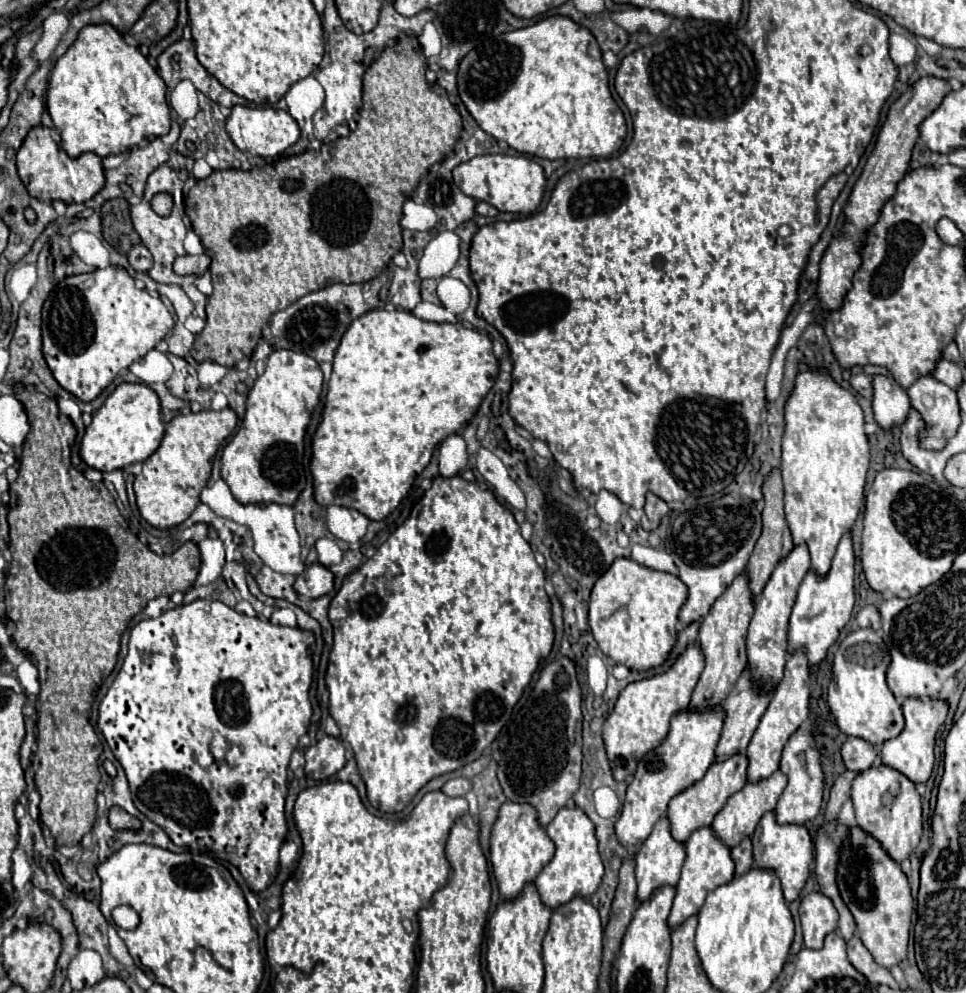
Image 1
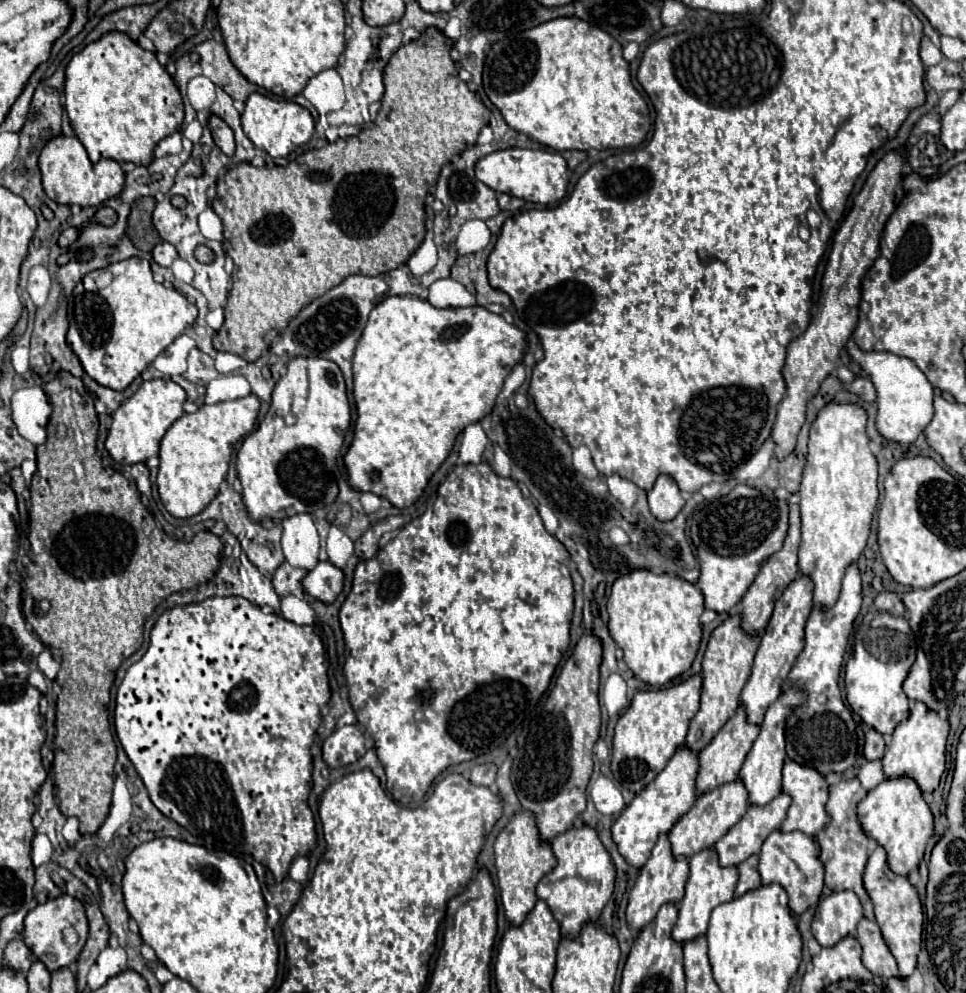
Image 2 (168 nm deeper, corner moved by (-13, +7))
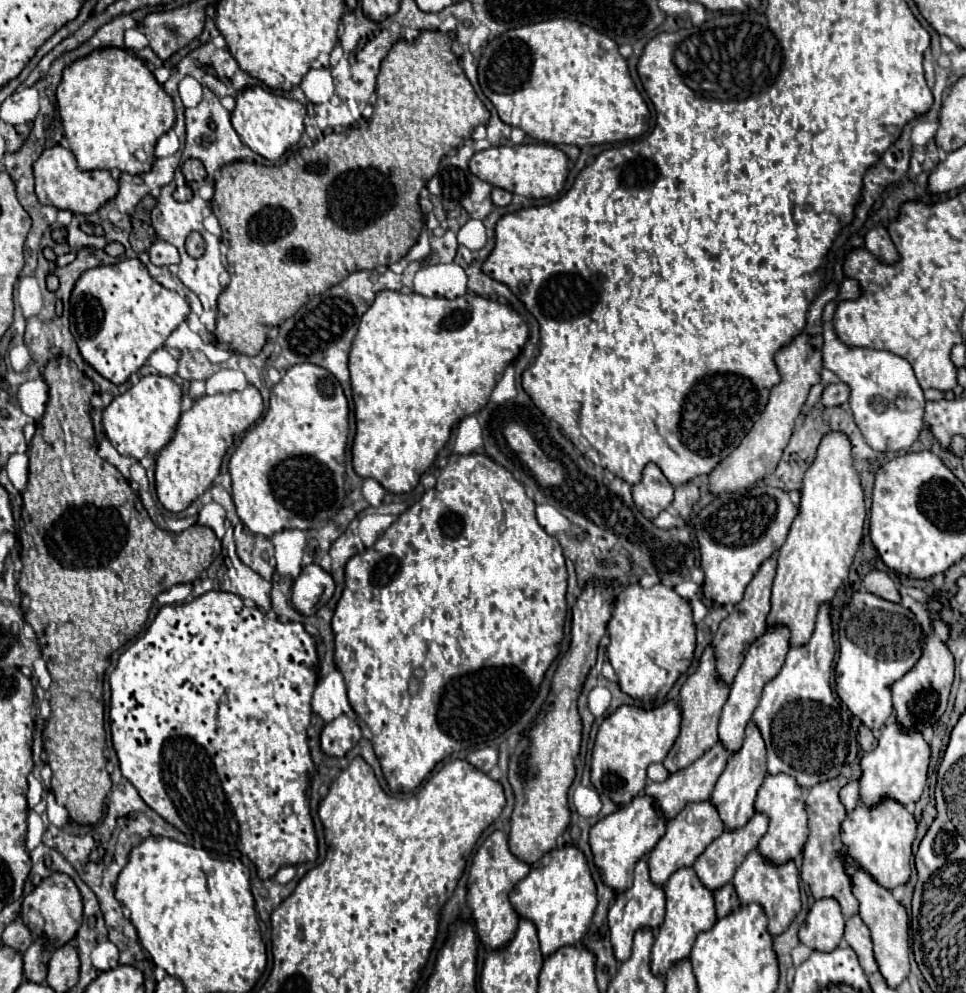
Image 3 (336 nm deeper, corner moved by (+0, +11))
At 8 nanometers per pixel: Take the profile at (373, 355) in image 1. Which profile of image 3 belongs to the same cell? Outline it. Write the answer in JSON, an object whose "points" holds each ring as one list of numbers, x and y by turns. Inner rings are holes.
{"points":[[380,291,376,295,374,303,370,305,370,309,362,315,358,333,352,341,350,361,348,361,350,381,352,381,354,415,356,415,356,435,354,435,354,443,352,443,352,467,354,467,356,475,360,475,362,479,376,479,392,495,410,493,418,485,420,475,424,471,428,471,428,467,432,465,432,461,436,459,440,449,446,445,452,427,458,421,462,421,462,417,476,413,478,409,482,409,488,403,494,385,500,381,504,369,522,351,526,339,528,339,528,323,516,311,512,311,512,307,500,305,498,301,492,301,492,299,474,295,474,293,466,293,466,295,460,295,456,299,444,299,444,297,422,297,418,293,404,295,404,293,398,293,398,291]]}

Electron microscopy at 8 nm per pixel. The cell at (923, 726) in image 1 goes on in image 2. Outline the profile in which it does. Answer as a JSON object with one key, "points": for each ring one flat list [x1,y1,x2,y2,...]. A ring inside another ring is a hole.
{"points":[[915,703,909,709,909,717,897,725,891,745,887,747,887,751,881,759,885,779,909,777,917,783,917,787,923,795,933,793,939,787,941,775,945,771,947,735,949,735,949,721,941,719,937,713,927,713,927,709,923,709,923,705]]}

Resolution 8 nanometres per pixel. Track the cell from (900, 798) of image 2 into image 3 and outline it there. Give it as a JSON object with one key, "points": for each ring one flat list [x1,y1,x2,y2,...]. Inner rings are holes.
{"points":[[884,797,880,803,872,807,858,803,856,809,846,813,842,821,842,841,848,849,848,855,852,855,856,859,856,865,864,867,886,889,894,889,896,885,908,883,914,837,914,815,902,803,890,797]]}

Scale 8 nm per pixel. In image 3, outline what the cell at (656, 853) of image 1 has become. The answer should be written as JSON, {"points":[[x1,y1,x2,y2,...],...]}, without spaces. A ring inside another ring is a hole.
{"points":[[646,859,638,861,638,865,634,869,634,883,632,883,632,887,626,889,626,891,620,891,616,895,616,901,612,903,612,907,608,911,610,937,612,937,612,945,614,945,614,953,616,953,618,961,626,961,630,957,632,935,634,935,636,929,640,929,640,927,650,927,654,931,658,929,658,925,664,921,664,905,666,905,664,887,652,883]]}

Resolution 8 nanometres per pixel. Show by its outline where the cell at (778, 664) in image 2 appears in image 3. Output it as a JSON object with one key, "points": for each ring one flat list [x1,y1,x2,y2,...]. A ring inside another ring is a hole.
{"points":[[766,629,766,633,762,637,758,637,750,645,750,649,746,653,746,659,744,659,744,663,740,665,740,669,738,669,738,673,734,677,730,695,728,695,726,703,724,703,722,717,720,717,718,735,720,735,720,741,724,743,724,747,728,751,738,751,740,749,740,745,744,741,744,727,752,719,752,713,754,713,754,709,756,709,756,705,760,701,764,685,770,679,774,679,778,675,778,671,782,669,786,653,790,649,790,641,786,641,786,637,790,637,790,633,786,633,786,629]]}

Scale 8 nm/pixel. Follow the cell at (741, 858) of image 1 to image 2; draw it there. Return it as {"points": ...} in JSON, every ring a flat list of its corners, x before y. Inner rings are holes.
{"points":[[751,855,747,861,743,861,743,863,737,865,739,881,737,881,737,887,735,887,735,897,741,897,741,895,745,895,747,891,753,891,753,889,759,887,757,861,759,861,759,857,757,857,757,855]]}

